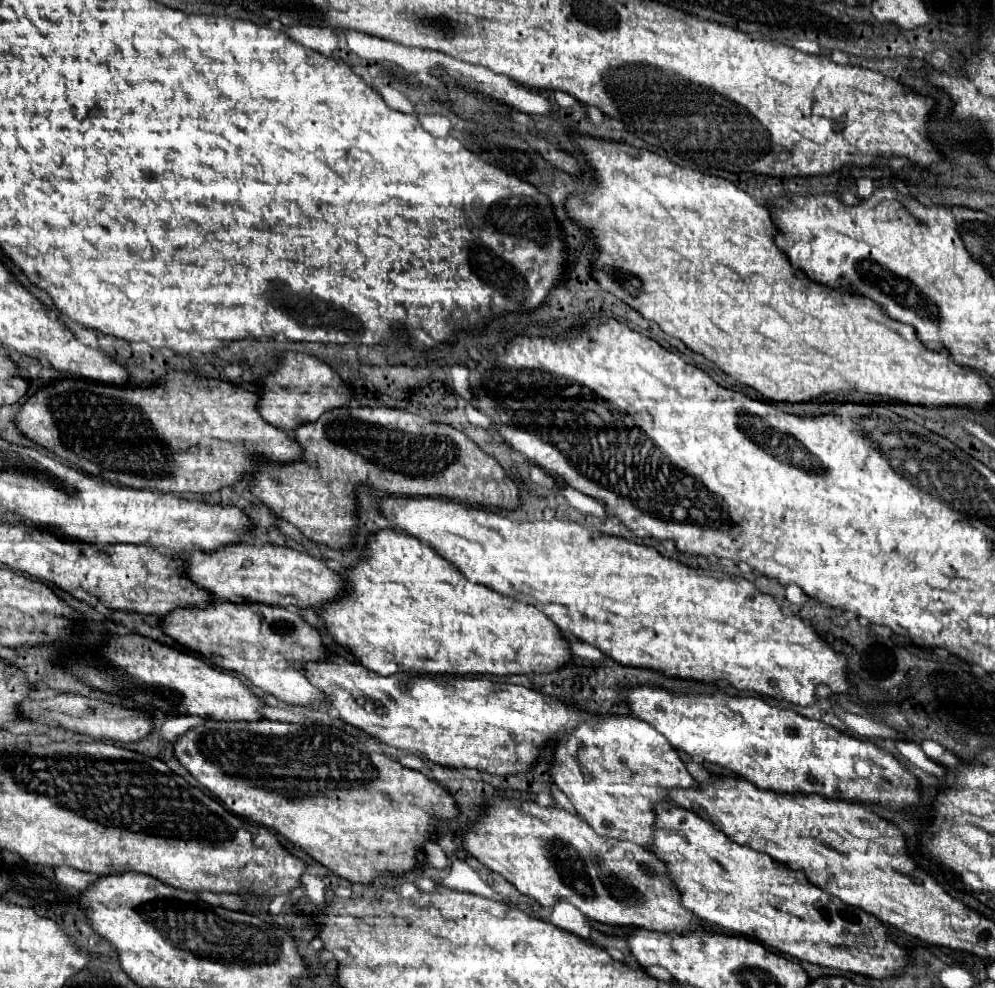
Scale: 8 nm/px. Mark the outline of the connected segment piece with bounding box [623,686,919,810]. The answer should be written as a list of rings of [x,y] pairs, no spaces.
[[[627,686],[623,694],[633,716],[649,722],[659,730],[673,748],[697,758],[719,764],[737,776],[753,780],[759,788],[773,788],[777,792],[817,792],[837,800],[875,802],[893,810],[915,806],[919,802],[917,778],[903,768],[893,754],[849,736],[825,722],[809,720],[795,710],[775,706],[755,696],[729,696],[717,694],[675,694],[659,686]]]

